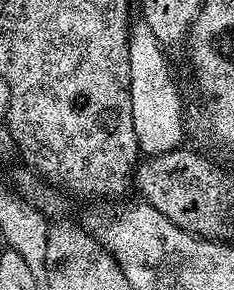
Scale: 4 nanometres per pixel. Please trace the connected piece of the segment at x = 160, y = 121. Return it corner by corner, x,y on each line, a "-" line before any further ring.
138,18
130,25
128,64
130,66
130,93
132,94
132,127
136,130
138,151
143,157
162,156
179,147
182,140
182,96
170,69
167,49
152,34
148,22

